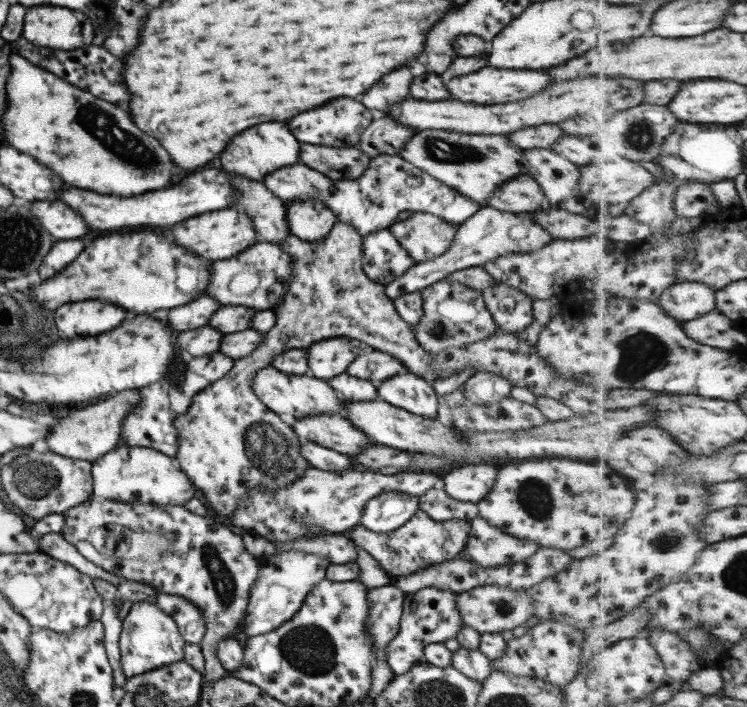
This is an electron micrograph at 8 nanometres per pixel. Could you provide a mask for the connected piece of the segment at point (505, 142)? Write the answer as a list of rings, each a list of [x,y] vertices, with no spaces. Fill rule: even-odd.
[[[440,129],[421,130],[411,133],[398,155],[481,207],[488,206],[489,199],[500,186],[531,172],[524,150],[514,145],[506,135],[468,134]]]

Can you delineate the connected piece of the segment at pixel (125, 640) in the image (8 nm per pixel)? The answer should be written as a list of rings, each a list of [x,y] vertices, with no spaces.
[[[147,600],[129,603],[123,612],[122,622],[119,648],[121,668],[126,679],[157,670],[173,662],[184,661],[186,642],[182,639],[174,619],[160,610],[157,604]]]

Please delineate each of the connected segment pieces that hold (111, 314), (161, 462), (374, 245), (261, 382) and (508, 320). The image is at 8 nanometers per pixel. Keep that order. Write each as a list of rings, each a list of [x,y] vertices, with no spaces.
[[[100,300],[64,304],[54,312],[58,330],[68,338],[93,337],[108,332],[112,328],[118,328],[124,318],[126,310]]]
[[[120,447],[91,464],[92,495],[126,503],[184,505],[194,498],[197,489],[179,467],[176,459],[146,447]]]
[[[388,229],[364,238],[362,268],[372,282],[387,285],[414,265],[414,258],[400,246]]]
[[[271,364],[256,371],[256,375],[252,379],[252,388],[254,388],[254,394],[258,394],[258,400],[262,404],[266,404],[270,410],[280,415],[290,425],[298,417],[320,415],[320,413],[343,414],[346,412],[346,408],[344,408],[346,399],[338,399],[336,390],[329,386],[329,382],[326,380],[314,378],[310,374],[286,374]]]
[[[496,282],[482,290],[485,307],[498,327],[518,333],[533,322],[533,299],[520,289]]]

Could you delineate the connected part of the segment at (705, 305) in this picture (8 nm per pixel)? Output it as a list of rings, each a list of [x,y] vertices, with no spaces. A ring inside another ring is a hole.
[[[705,282],[676,283],[666,290],[661,306],[679,321],[693,321],[719,311],[718,290]]]

